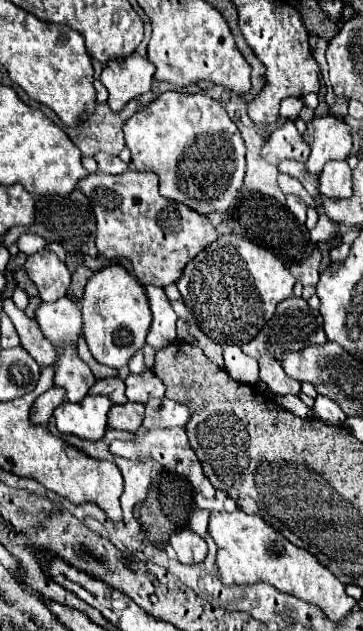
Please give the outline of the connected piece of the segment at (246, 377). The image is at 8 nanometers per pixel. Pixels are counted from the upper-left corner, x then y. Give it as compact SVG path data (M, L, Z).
M226 344L224 348L224 368L226 372L244 384L254 386L258 382L258 362L246 354L236 344Z

